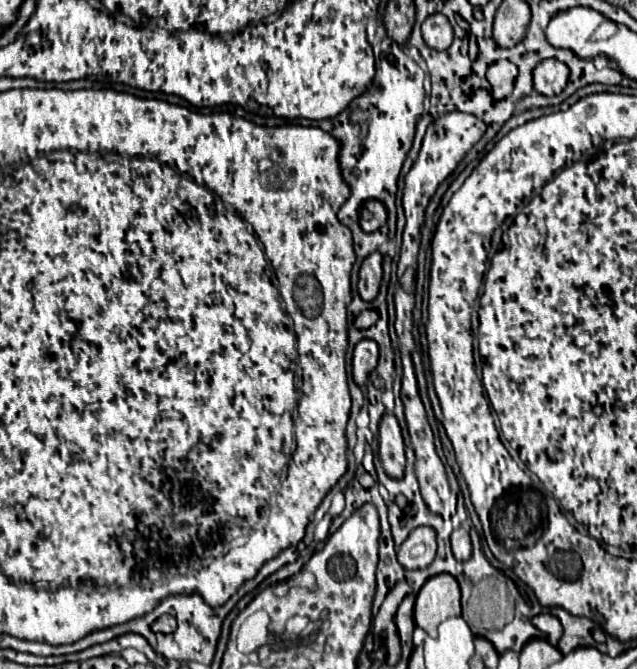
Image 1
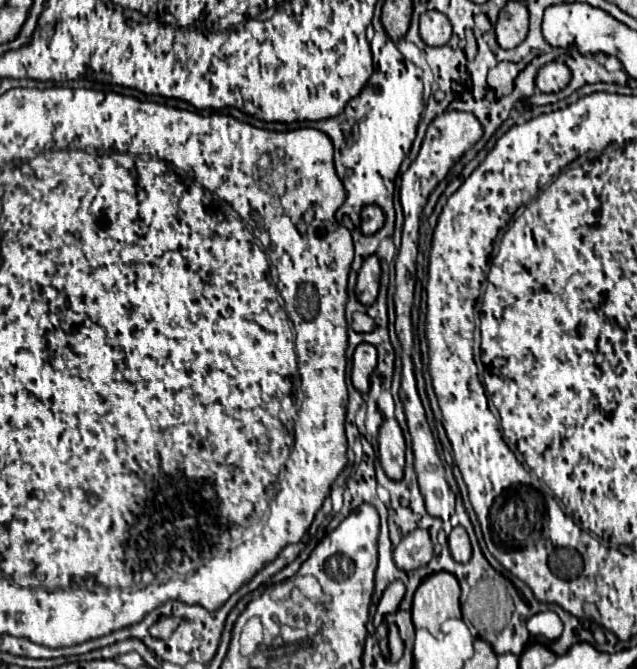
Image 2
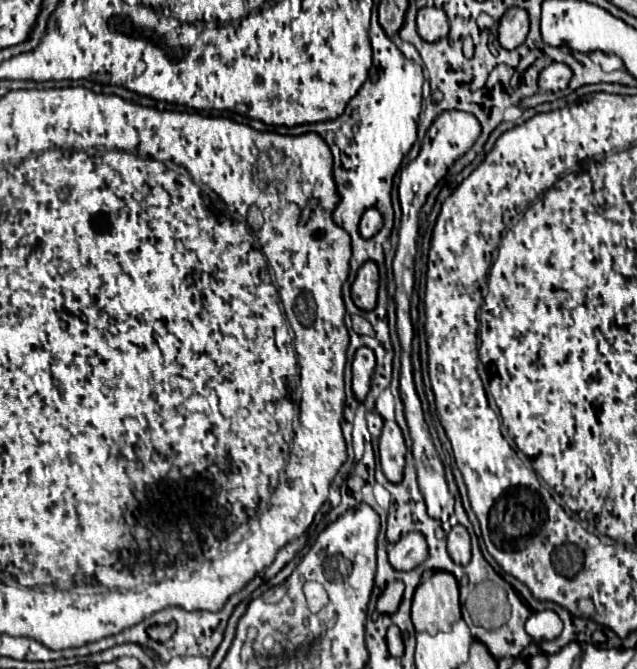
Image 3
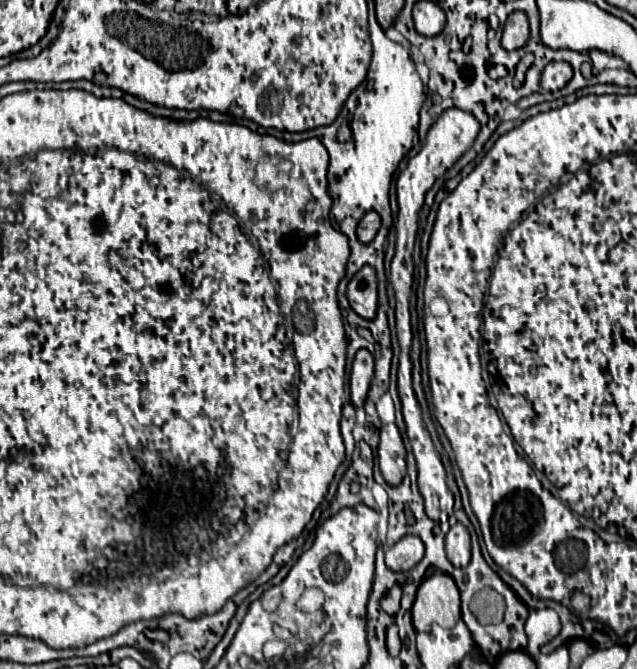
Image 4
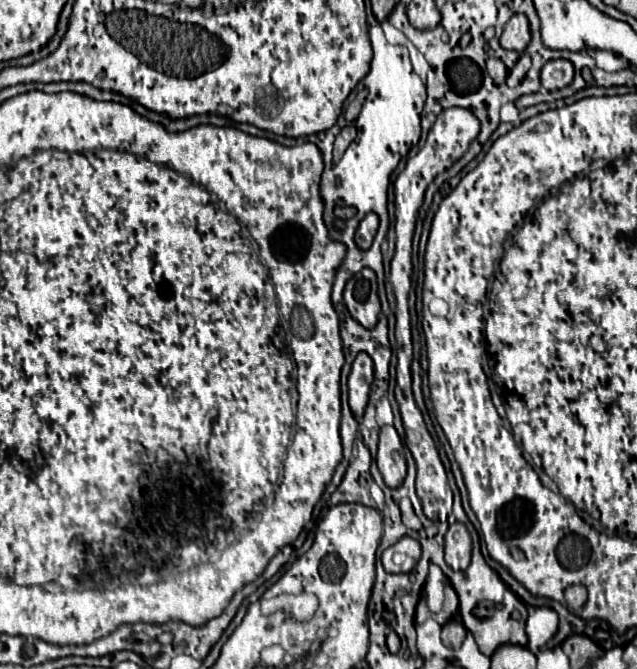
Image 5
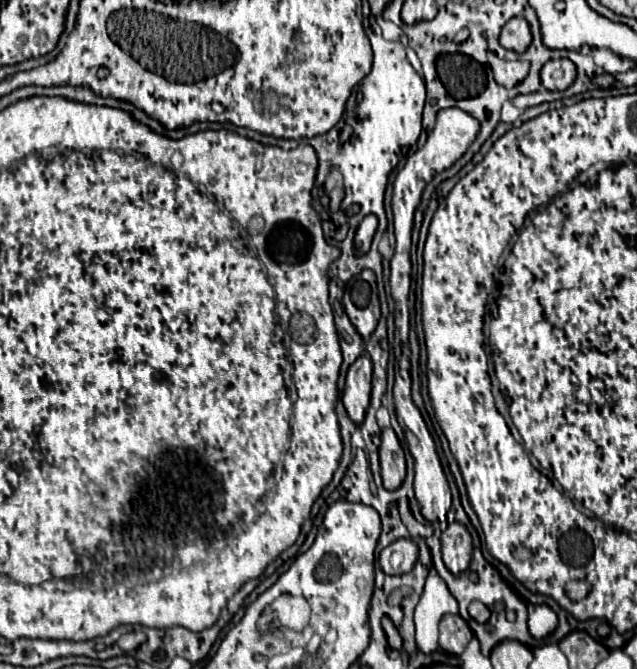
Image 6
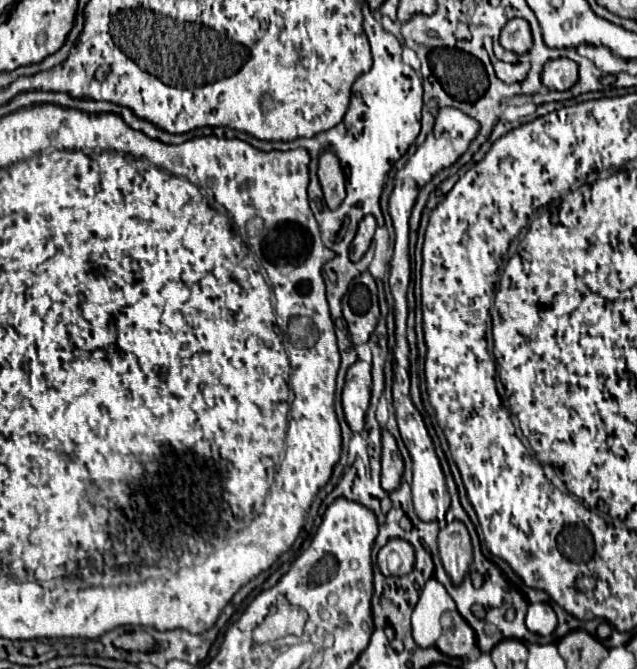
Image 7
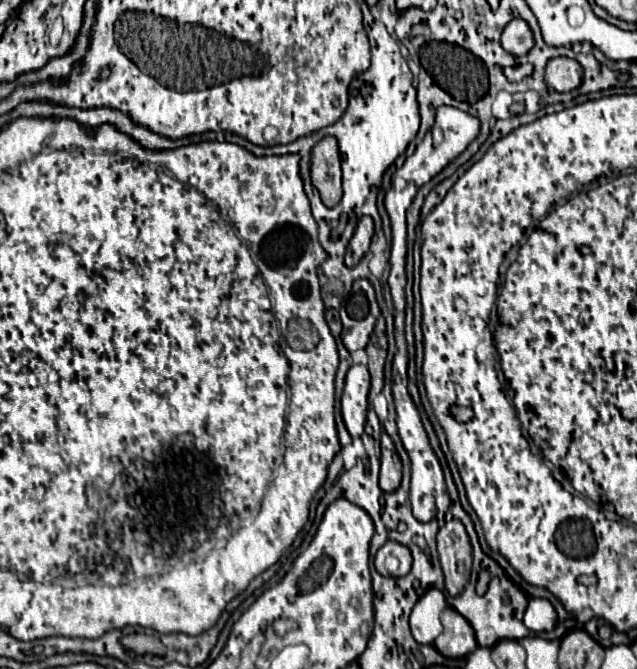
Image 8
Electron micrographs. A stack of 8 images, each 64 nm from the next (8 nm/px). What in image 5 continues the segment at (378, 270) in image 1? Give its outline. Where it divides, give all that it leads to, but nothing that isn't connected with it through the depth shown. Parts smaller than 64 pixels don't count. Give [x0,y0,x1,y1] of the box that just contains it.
[344,268,380,328]

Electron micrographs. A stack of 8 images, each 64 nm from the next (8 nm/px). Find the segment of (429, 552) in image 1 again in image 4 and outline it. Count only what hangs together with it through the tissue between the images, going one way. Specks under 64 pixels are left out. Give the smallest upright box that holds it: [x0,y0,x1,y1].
[386,534,424,572]

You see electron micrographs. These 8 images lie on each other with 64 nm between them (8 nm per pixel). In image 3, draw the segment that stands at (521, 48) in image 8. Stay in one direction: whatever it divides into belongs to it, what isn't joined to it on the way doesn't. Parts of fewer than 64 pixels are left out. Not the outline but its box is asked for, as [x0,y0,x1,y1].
[498,8,528,50]

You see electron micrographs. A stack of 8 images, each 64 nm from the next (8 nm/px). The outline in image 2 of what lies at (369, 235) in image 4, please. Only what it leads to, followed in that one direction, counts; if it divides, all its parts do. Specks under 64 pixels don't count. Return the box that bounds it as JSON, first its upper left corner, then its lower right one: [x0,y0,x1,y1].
[362,204,384,234]

